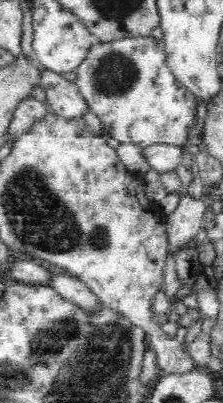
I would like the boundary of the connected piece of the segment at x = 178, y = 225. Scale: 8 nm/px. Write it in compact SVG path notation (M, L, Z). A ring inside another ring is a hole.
M185 191L178 194L176 207L165 215L168 251L179 252L180 246L195 237L199 228L206 226L203 213L207 210L201 199L191 198Z

